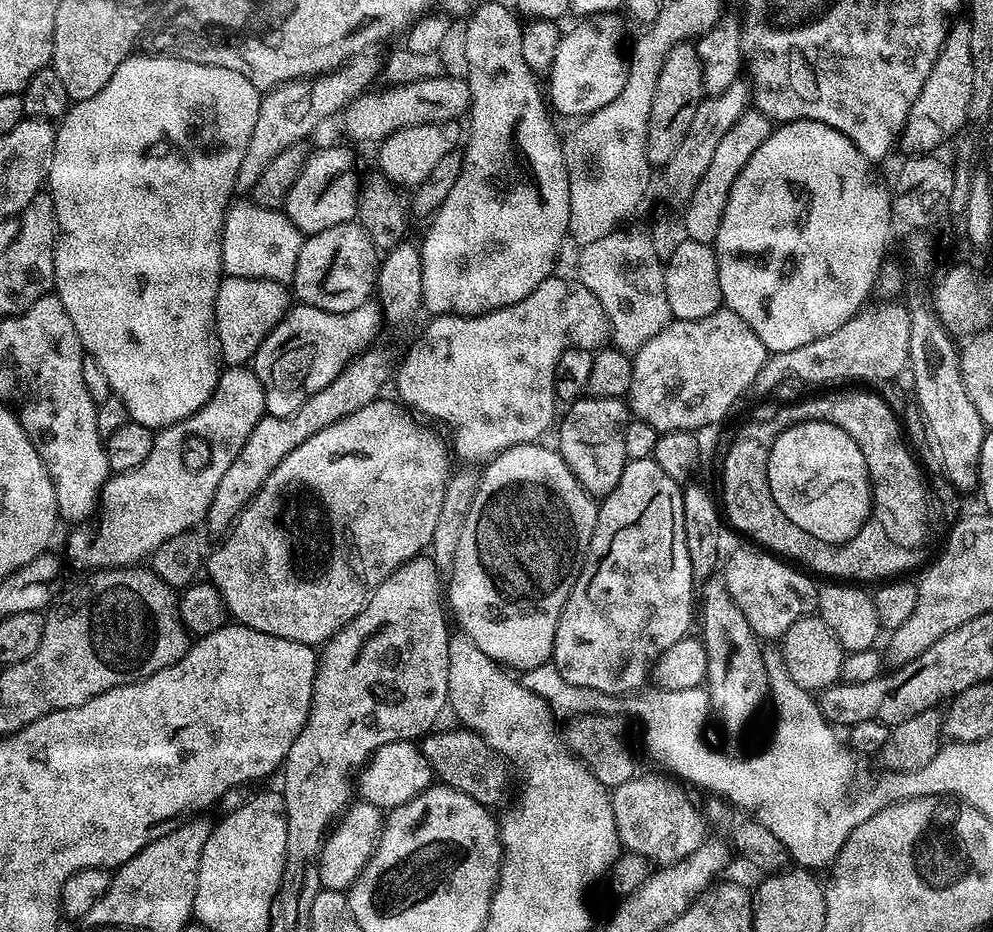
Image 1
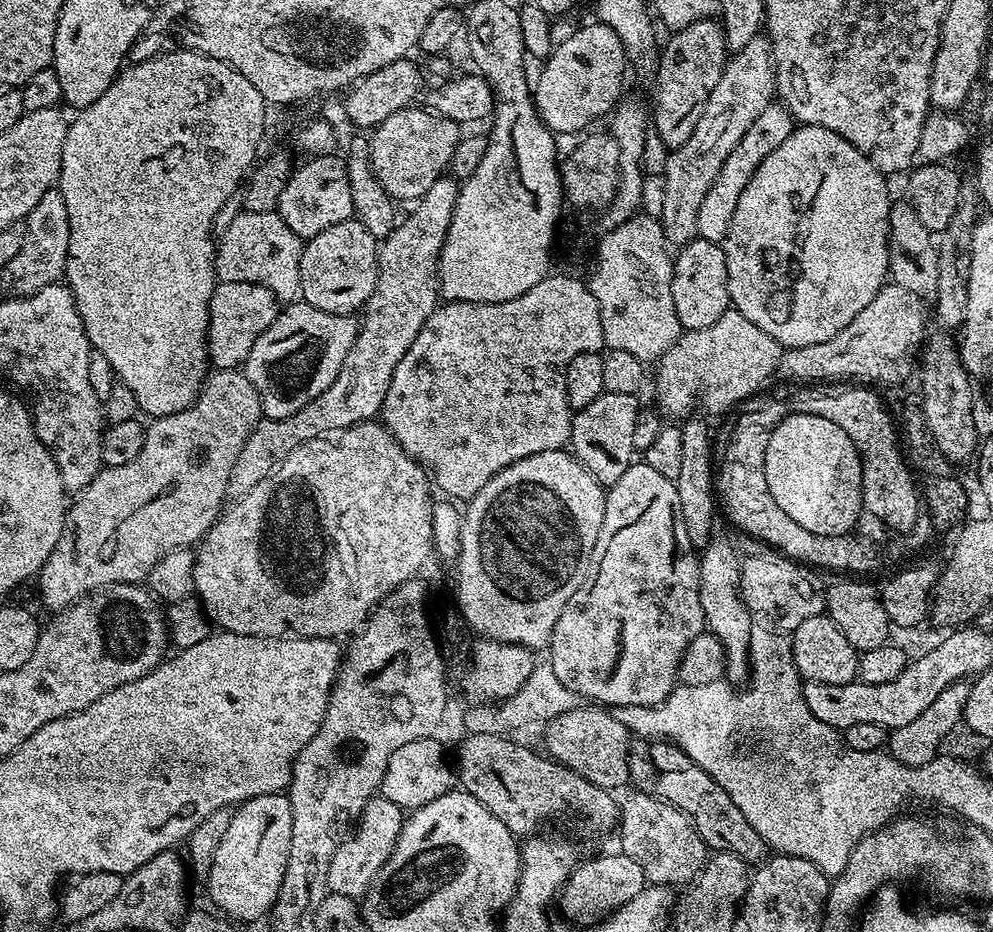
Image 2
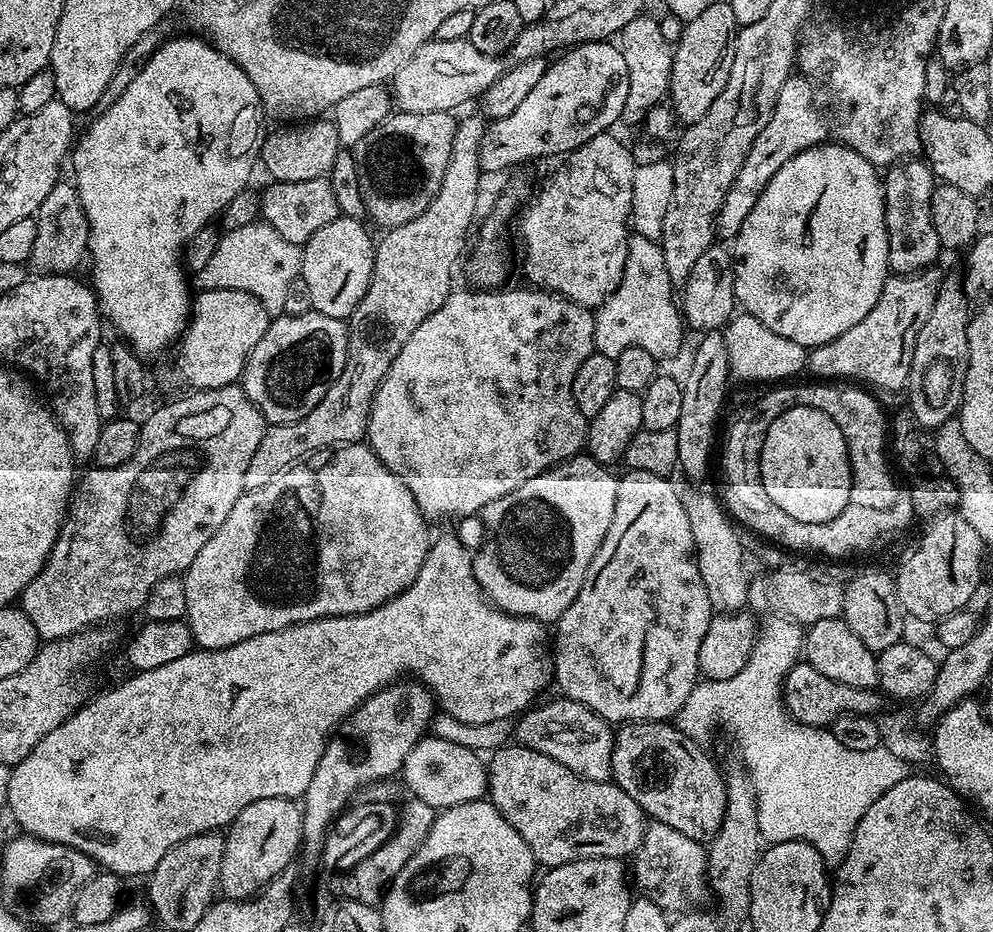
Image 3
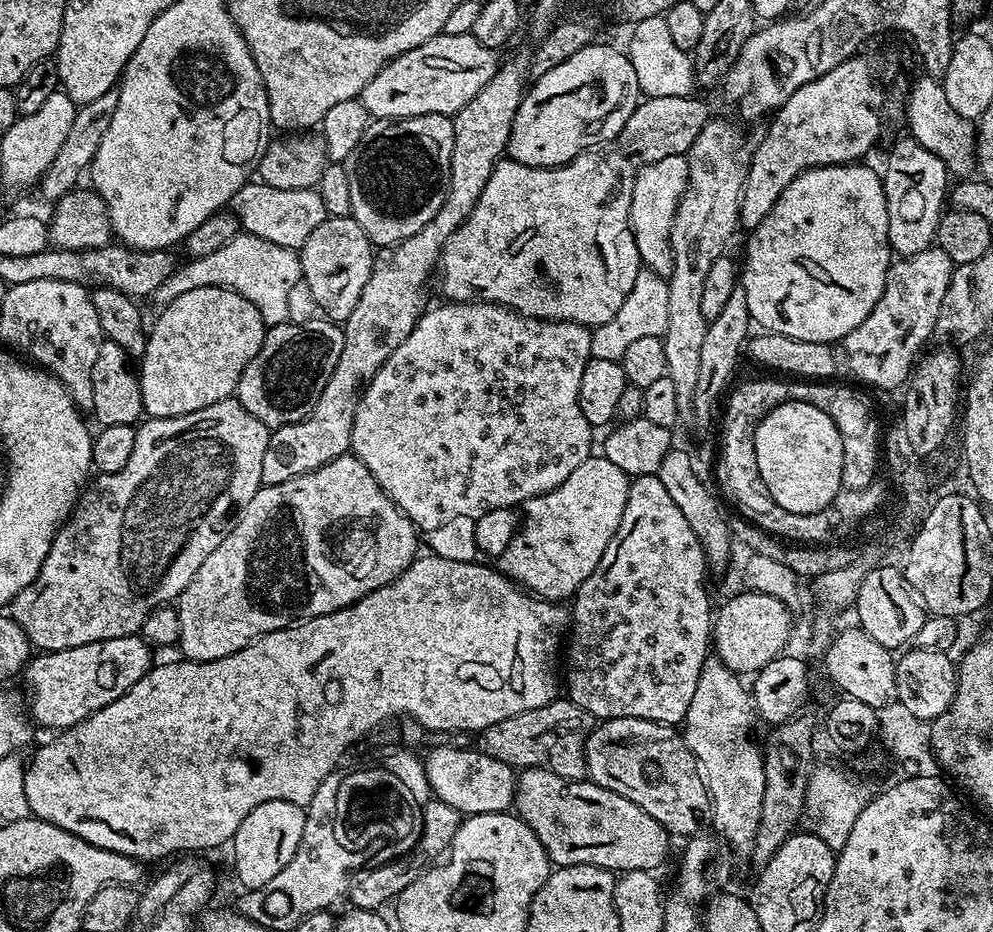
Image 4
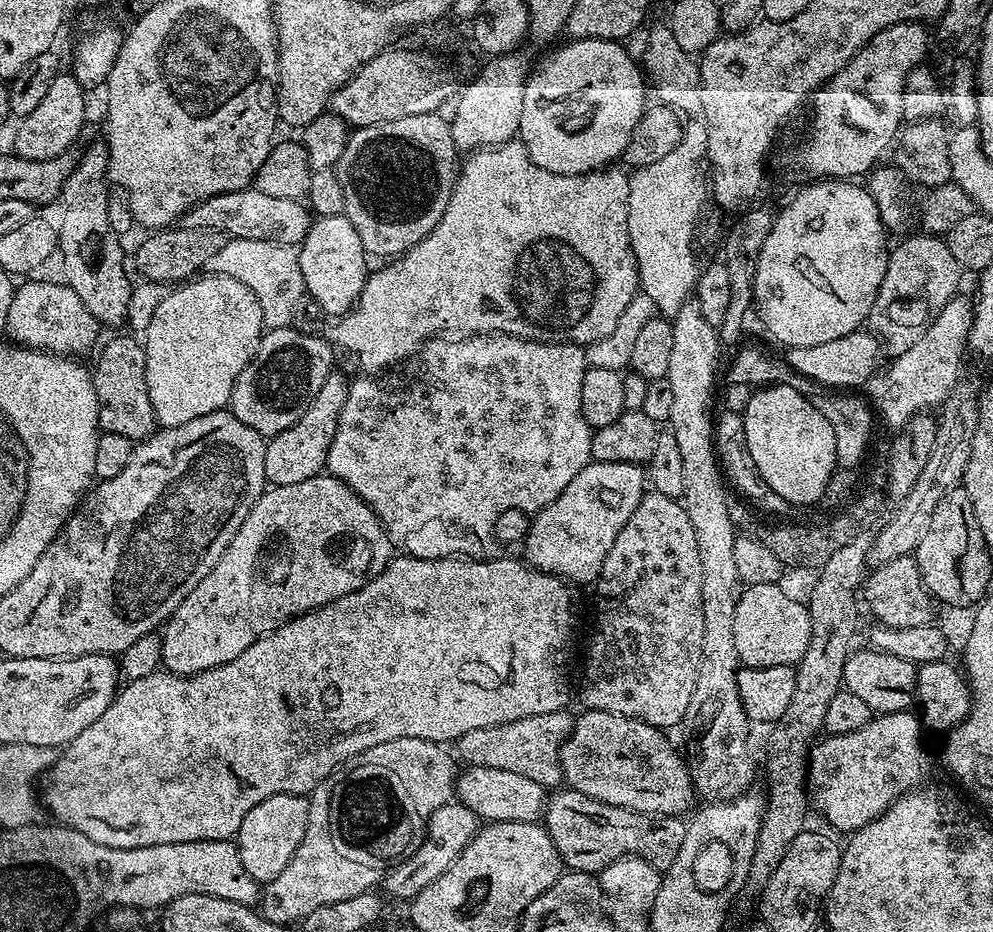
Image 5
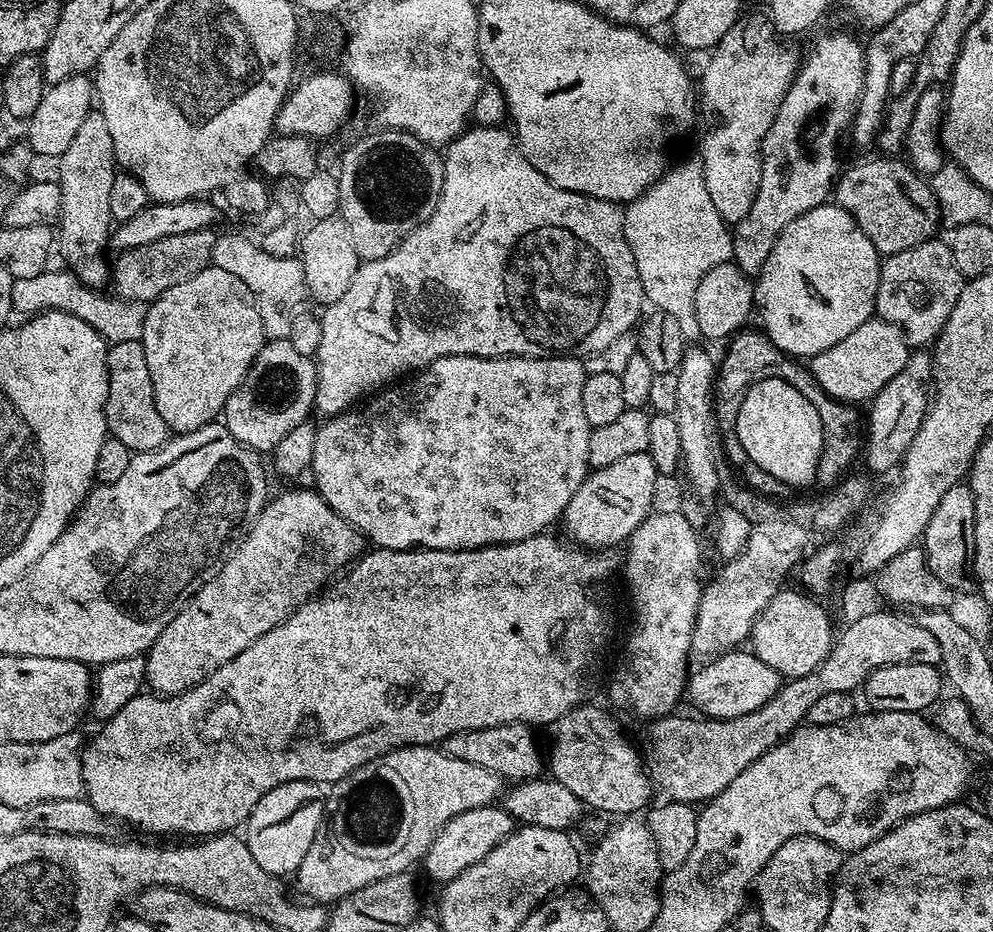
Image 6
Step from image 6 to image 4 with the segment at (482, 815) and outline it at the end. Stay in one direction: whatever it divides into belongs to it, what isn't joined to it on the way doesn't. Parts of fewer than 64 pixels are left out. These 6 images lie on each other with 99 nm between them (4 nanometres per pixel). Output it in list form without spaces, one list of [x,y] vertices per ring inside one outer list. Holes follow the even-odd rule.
[[[429,798],[422,807],[424,809],[424,825],[420,840],[407,856],[400,856],[389,864],[378,864],[361,871],[353,879],[346,893],[347,899],[352,899],[350,902],[352,908],[380,910],[383,909],[383,904],[391,905],[396,897],[402,894],[402,890],[406,890],[406,886],[410,886],[410,882],[414,882],[447,853],[460,825],[462,813],[454,810],[454,806],[446,806],[446,802],[435,798]]]

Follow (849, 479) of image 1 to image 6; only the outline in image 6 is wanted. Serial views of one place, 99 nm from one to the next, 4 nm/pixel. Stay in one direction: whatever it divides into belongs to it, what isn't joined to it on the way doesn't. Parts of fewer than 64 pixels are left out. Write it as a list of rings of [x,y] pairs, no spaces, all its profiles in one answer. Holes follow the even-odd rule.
[[[778,377],[752,384],[739,400],[741,406],[734,434],[738,442],[742,442],[742,450],[746,450],[750,462],[778,478],[778,482],[789,489],[812,484],[823,450],[823,426],[818,410],[814,410],[805,395]]]

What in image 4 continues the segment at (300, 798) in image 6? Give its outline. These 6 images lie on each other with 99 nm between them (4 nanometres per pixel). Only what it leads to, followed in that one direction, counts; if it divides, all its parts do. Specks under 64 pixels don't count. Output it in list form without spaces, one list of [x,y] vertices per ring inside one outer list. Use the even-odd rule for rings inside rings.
[[[271,800],[262,802],[262,806],[254,806],[246,818],[242,818],[242,826],[232,835],[230,849],[232,860],[236,863],[236,876],[245,885],[245,889],[263,888],[298,850],[298,842],[302,842],[302,826],[305,809],[294,802]]]

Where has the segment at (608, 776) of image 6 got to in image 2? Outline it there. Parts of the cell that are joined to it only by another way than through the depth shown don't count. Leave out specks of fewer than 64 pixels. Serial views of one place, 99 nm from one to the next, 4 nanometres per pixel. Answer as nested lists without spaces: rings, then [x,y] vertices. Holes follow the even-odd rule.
[[[659,738],[637,739],[628,750],[628,779],[635,791],[657,796],[687,814],[702,842],[713,853],[732,852],[749,866],[768,859],[770,849],[762,834],[746,822],[746,814],[734,806],[730,794],[726,794],[726,790],[676,744]]]

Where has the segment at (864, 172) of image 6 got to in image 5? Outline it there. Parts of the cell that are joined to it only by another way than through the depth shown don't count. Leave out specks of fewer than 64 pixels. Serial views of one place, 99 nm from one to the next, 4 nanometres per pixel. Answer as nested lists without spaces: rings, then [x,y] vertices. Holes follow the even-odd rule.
[[[877,166],[868,173],[866,187],[878,206],[878,214],[889,233],[908,234],[915,229],[912,228],[915,224],[920,224],[921,233],[943,237],[954,226],[958,226],[962,218],[970,218],[974,214],[972,199],[957,184],[949,182],[936,187],[925,187],[920,191],[908,183],[897,168],[884,167]]]

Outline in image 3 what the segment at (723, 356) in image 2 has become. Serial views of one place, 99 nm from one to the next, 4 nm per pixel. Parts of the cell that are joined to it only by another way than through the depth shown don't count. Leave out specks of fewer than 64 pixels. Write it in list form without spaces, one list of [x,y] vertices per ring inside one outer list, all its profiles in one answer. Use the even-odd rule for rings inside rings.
[[[747,314],[733,315],[723,329],[722,335],[728,347],[728,363],[733,377],[740,380],[772,380],[768,382],[784,382],[796,378],[805,371],[809,349],[798,342],[790,342],[790,338],[782,338],[782,334],[774,334],[758,318]]]

